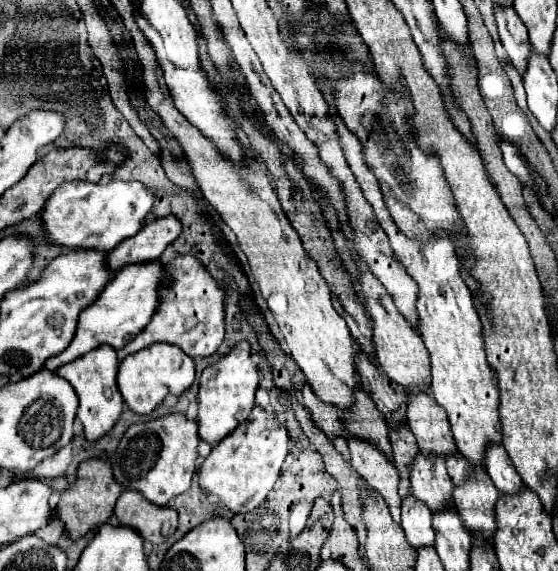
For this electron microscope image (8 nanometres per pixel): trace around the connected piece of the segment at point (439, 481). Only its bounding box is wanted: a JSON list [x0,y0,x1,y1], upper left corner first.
[411,454,453,514]

